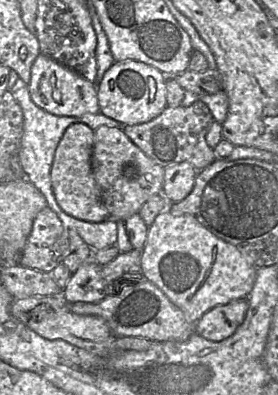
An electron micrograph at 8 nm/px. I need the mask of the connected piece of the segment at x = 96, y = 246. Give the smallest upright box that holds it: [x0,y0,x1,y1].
[51,207,117,250]

